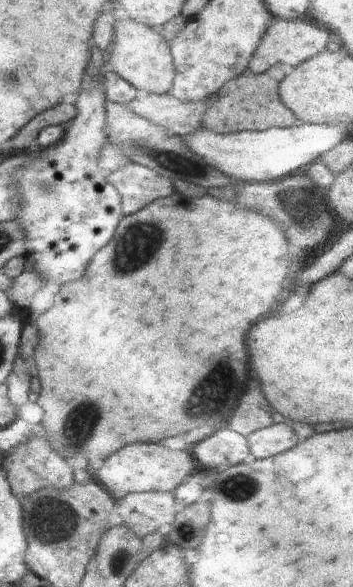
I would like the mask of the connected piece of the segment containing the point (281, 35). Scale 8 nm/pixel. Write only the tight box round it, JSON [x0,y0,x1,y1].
[250,19,328,73]

